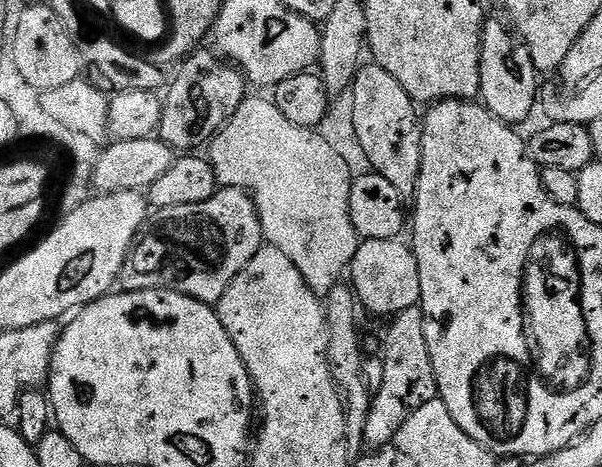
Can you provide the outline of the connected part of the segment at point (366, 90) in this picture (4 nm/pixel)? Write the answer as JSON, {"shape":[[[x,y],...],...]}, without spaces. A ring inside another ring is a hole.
{"shape":[[[374,62],[367,63],[364,63],[356,72],[349,89],[350,95],[355,95],[351,100],[351,128],[355,131],[355,140],[359,143],[364,158],[371,163],[370,171],[374,175],[385,178],[385,182],[390,182],[393,190],[397,190],[397,194],[401,194],[404,198],[414,197],[417,178],[421,174],[423,125],[421,112],[418,112],[420,109],[417,107],[416,100],[405,90],[405,86],[401,86],[401,82],[397,82],[397,78],[389,74],[389,70]]]}

